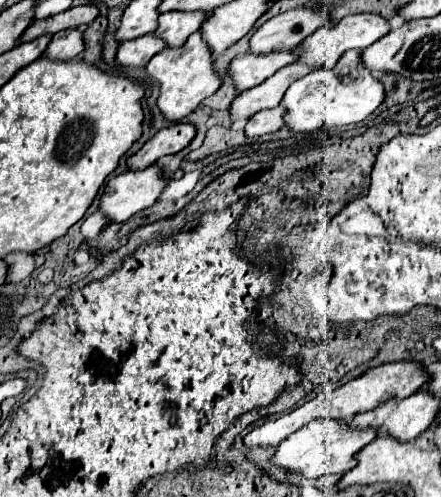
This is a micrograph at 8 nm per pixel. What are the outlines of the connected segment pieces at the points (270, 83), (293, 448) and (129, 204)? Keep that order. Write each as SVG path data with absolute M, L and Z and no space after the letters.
M297 61L297 63L291 63L291 65L283 67L281 71L277 71L265 83L239 93L233 99L233 103L231 103L231 119L233 121L237 121L237 119L249 119L257 111L277 107L281 103L285 91L289 89L289 85L293 81L305 77L311 71L313 71L311 65L307 65L303 61Z
M331 417L315 419L279 443L275 453L275 465L283 469L301 471L303 477L307 479L317 479L327 473L347 473L357 465L355 455L369 441L373 441L375 435L377 435L377 429L349 429L347 421L339 421Z
M149 165L145 169L139 169L139 171L127 171L123 175L117 175L115 179L111 179L105 187L105 193L101 197L101 213L109 215L111 221L117 221L117 223L123 223L127 219L131 219L135 213L151 207L163 193L163 189L167 187L169 183L169 175L157 165Z

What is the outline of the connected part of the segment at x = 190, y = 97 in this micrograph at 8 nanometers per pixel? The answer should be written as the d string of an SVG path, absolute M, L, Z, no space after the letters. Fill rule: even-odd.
M201 31L193 33L187 39L185 45L181 45L177 49L165 47L161 53L157 53L149 61L147 73L161 83L161 93L159 93L157 105L161 109L161 113L169 121L181 121L183 117L187 117L207 97L211 97L221 87L221 83L223 83L221 77L217 75L217 71L213 69L213 57L211 57L211 51L209 51L207 43L201 37Z

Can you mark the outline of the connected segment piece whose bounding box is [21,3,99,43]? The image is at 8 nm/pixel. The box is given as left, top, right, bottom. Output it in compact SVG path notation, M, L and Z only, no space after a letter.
M89 3L89 5L79 5L79 7L71 7L63 13L57 13L53 17L47 17L47 19L35 19L27 31L21 35L21 41L31 41L39 35L45 35L45 33L57 33L61 29L69 29L69 27L87 27L95 17L99 15L99 9Z

